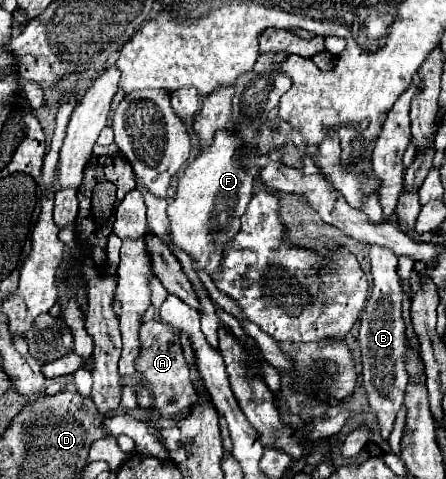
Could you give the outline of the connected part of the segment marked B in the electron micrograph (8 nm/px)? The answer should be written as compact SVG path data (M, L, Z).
M370 245L370 261L372 261L374 287L362 313L360 337L358 337L362 347L362 365L364 365L362 381L368 393L368 403L372 411L378 415L380 435L388 439L396 413L402 407L404 389L408 383L406 379L408 373L404 369L406 347L404 347L404 319L402 319L402 287L396 273L398 255L394 255L394 251L380 245Z

